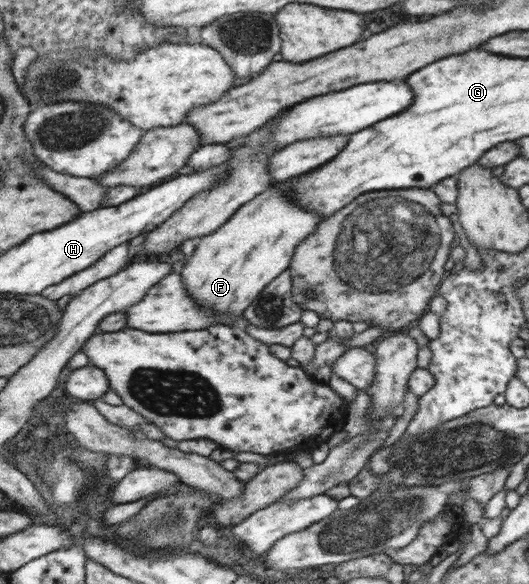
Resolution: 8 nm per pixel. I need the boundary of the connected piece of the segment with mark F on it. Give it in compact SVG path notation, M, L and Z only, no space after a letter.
M272 183L268 189L252 198L246 205L240 206L214 233L196 241L193 254L177 267L183 282L188 285L188 295L200 299L197 303L208 307L216 315L217 324L234 325L262 288L276 278L276 275L279 276L286 267L290 267L295 247L316 229L320 221L322 217L318 214L297 206L285 194L285 187L282 184Z

